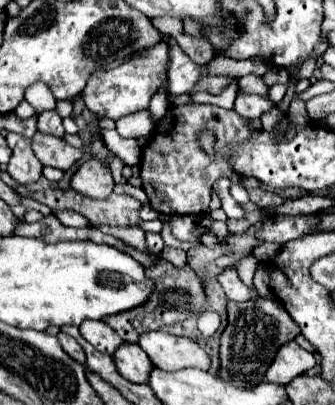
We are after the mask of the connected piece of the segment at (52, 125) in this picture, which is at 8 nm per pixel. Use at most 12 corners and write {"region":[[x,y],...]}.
{"region":[[56,111],[38,115],[38,131],[64,137],[62,119]]}

